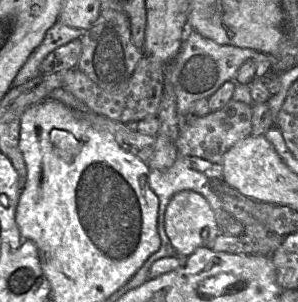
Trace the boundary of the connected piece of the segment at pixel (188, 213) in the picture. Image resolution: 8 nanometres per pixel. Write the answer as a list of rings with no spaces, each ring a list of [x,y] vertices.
[[[190,190],[180,191],[171,198],[165,211],[164,227],[176,254],[182,258],[188,257],[198,248],[211,247],[213,240],[220,234],[208,201],[201,194]]]

